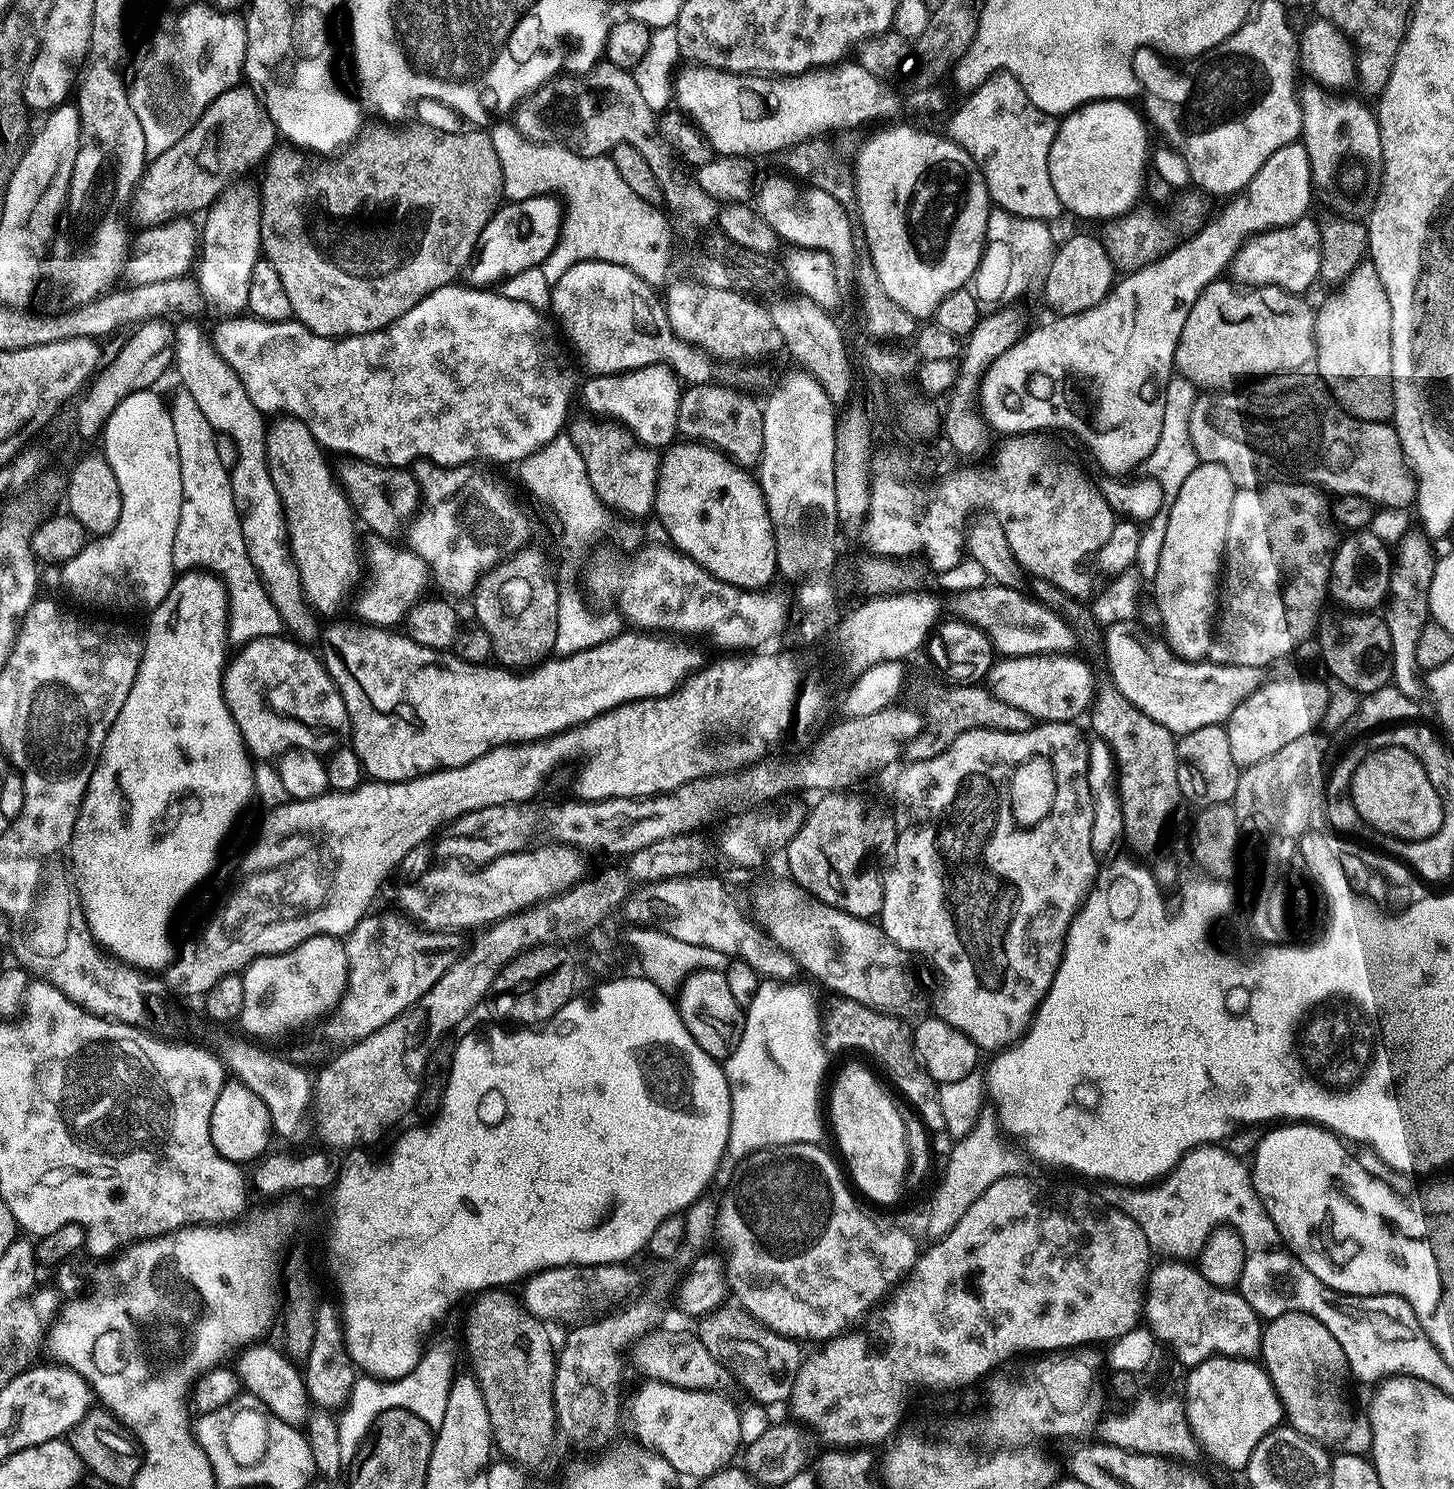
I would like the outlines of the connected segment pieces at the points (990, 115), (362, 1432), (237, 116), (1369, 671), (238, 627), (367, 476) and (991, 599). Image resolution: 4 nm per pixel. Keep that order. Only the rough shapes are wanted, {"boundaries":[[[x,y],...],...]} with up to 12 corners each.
{"boundaries":[[[1009,72],[971,89],[947,135],[997,209],[1062,216],[1057,117]],[[436,1346],[392,1388],[364,1374],[337,1417],[342,1466],[356,1459],[378,1414],[408,1409],[442,1424],[455,1354]],[[239,84],[147,163],[130,203],[151,228],[207,211],[276,146]],[[1321,611],[1325,670],[1356,694],[1392,675],[1390,630],[1371,611]],[[170,396],[182,510],[173,562],[228,589],[233,645],[285,625],[246,544],[218,433]],[[341,459],[359,523],[393,539],[422,504],[411,471]],[[993,582],[955,615],[1006,656],[1068,654],[1077,629],[1055,607]]]}

